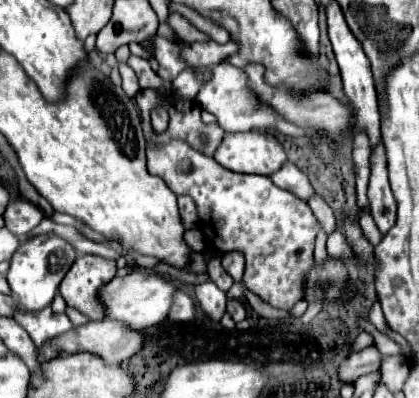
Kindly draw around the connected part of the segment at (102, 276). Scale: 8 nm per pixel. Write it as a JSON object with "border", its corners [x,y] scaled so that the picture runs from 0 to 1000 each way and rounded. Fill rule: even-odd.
{"border":[[[222,638],[189,643],[150,698],[141,739],[165,769],[193,779],[217,804],[246,804],[251,784],[232,754],[232,724],[255,714],[274,693],[274,683],[274,653],[255,653]]]}

